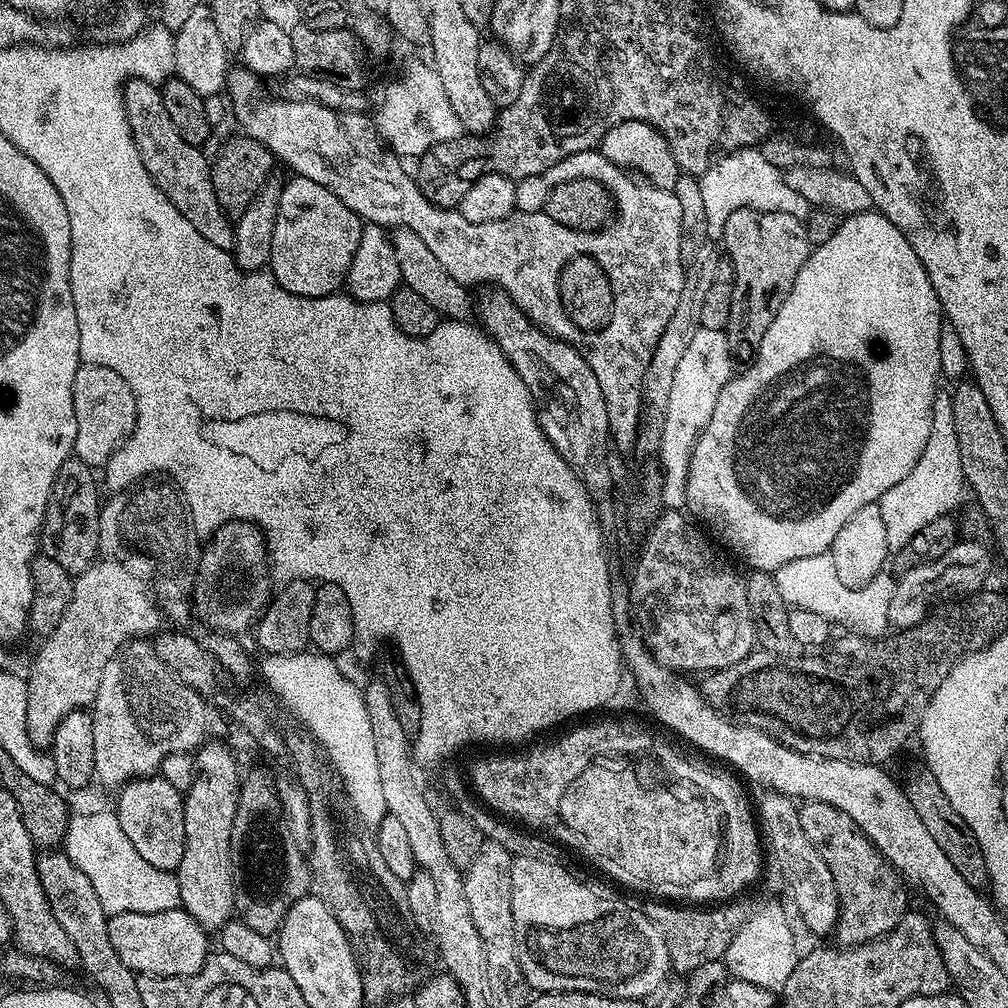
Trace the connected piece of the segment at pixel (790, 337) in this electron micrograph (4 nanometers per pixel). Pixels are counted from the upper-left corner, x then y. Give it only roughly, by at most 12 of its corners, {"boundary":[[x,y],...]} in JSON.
{"boundary":[[841,219],[690,458],[749,569],[827,553],[914,470],[938,294]]}

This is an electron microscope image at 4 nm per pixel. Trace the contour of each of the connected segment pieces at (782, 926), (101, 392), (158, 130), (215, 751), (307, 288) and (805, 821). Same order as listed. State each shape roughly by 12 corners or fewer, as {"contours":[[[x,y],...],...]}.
{"contours":[[[783,906],[753,911],[722,962],[780,994],[797,959]],[[81,363],[72,387],[75,459],[94,470],[131,438],[122,374]],[[124,86],[142,166],[206,242],[236,229],[214,194],[209,157],[174,130],[160,88]],[[209,739],[184,798],[180,907],[233,919],[230,829],[242,768]],[[326,186],[280,189],[272,277],[293,298],[345,283],[362,221]],[[799,805],[840,895],[840,946],[870,944],[909,911],[895,868],[842,810]]]}

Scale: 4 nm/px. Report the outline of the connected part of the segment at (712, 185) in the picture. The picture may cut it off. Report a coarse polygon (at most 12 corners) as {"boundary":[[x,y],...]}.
{"boundary":[[761,149],[720,157],[699,177],[709,241],[739,208],[794,214],[810,205]]}

